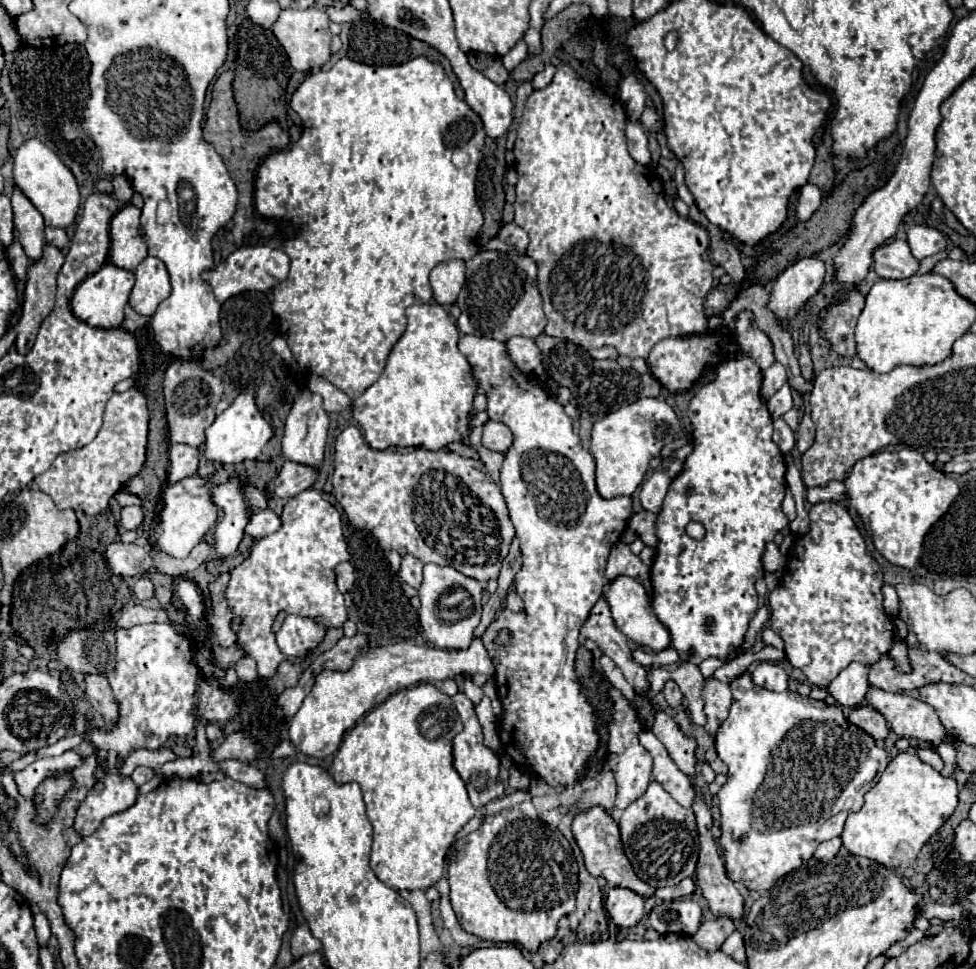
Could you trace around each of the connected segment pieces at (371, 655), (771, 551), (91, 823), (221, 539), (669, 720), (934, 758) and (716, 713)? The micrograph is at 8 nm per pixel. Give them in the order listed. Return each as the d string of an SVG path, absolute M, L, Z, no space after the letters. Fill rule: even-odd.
M473 637L469 649L437 649L427 645L415 645L413 641L399 641L391 645L369 645L363 649L351 669L331 671L325 669L317 675L311 693L305 697L301 709L295 713L289 727L291 741L309 757L327 757L339 749L343 733L355 725L355 721L367 713L375 703L385 701L397 689L405 689L425 681L445 681L453 675L469 677L475 685L483 687L495 677L495 663L485 649L481 637Z
M773 541L765 545L765 551L763 551L763 567L767 569L767 573L773 573L773 571L785 567L785 557L779 553L779 547Z
M97 773L99 781L77 809L75 829L81 835L93 835L103 819L135 805L137 785L129 777L113 777L113 773Z
M235 477L225 485L217 485L211 495L215 505L221 509L223 517L215 525L213 547L219 557L231 557L237 551L237 545L243 539L243 529L249 521L247 507L241 499L241 481Z
M657 711L657 717L655 717L655 723L653 723L651 731L667 747L667 751L669 751L671 759L677 763L677 767L685 775L693 777L693 767L695 767L695 757L693 757L695 741L691 737L687 737L679 729L679 725L673 721L673 717L669 717L663 711Z
M917 749L917 755L925 761L925 763L929 763L929 765L933 765L933 769L937 769L937 771L941 771L945 765L943 765L943 759L933 751L933 749Z
M709 677L709 679L705 679L703 697L705 697L705 715L707 715L705 731L709 735L715 735L717 729L721 727L721 723L729 715L731 689L727 683L721 683L715 677Z

